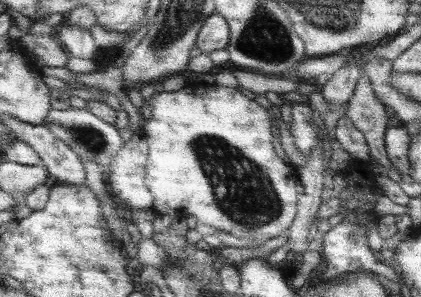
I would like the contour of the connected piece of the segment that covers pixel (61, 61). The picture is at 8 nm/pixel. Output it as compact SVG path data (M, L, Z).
M53 34L47 35L23 35L17 40L25 51L32 57L37 56L44 66L63 67L66 61L66 52L54 39Z

